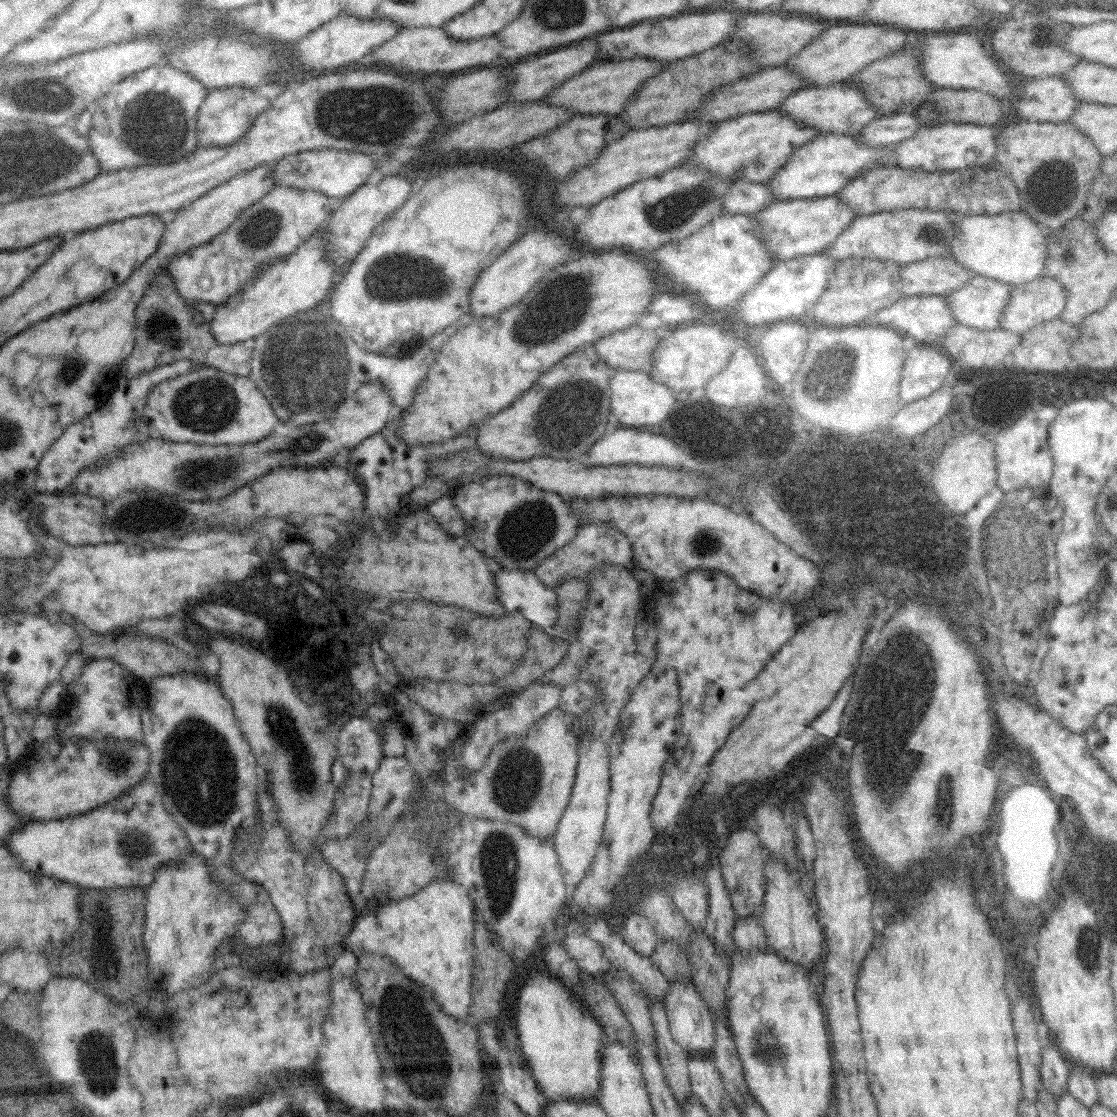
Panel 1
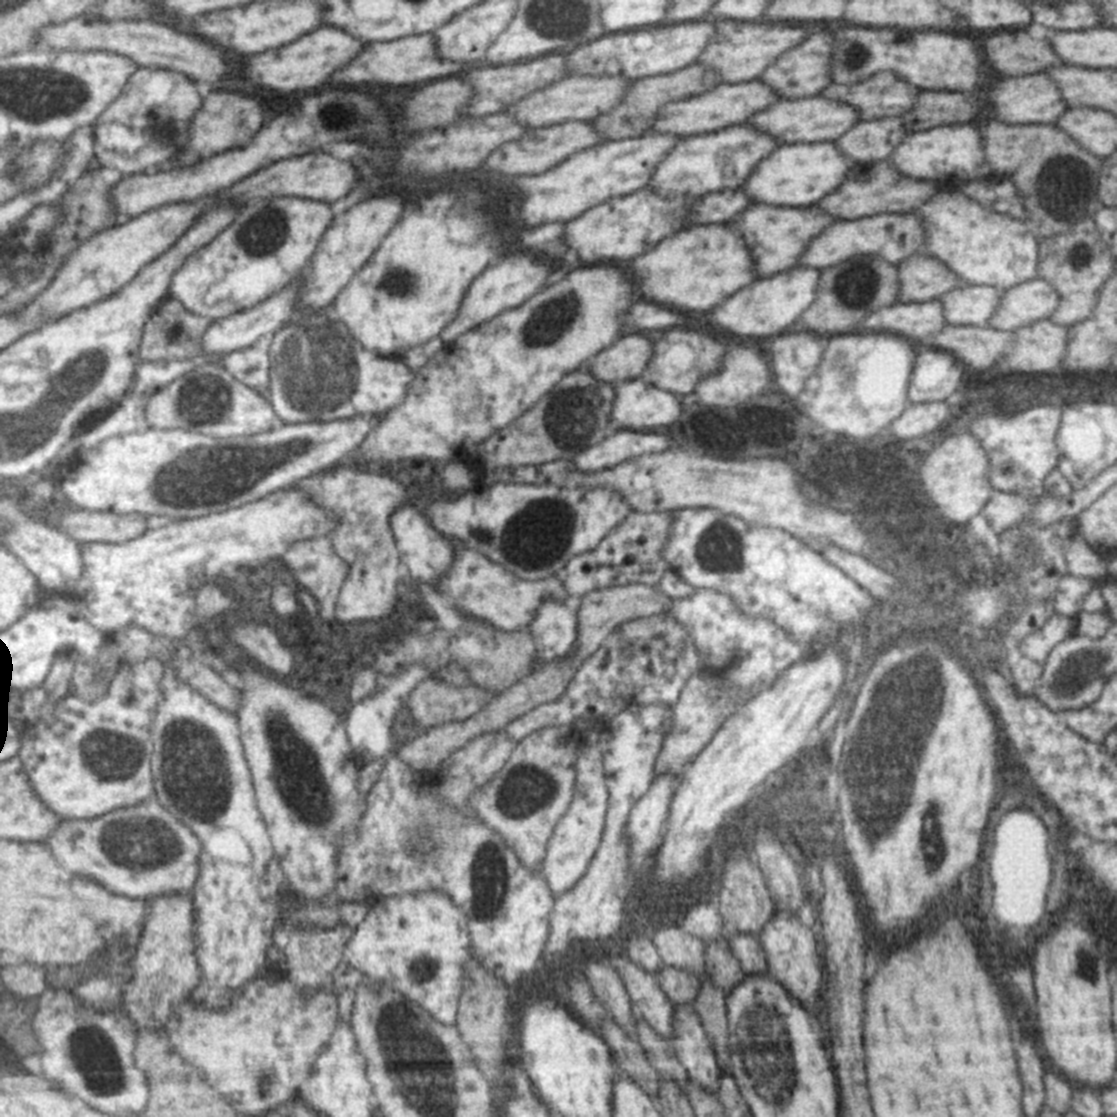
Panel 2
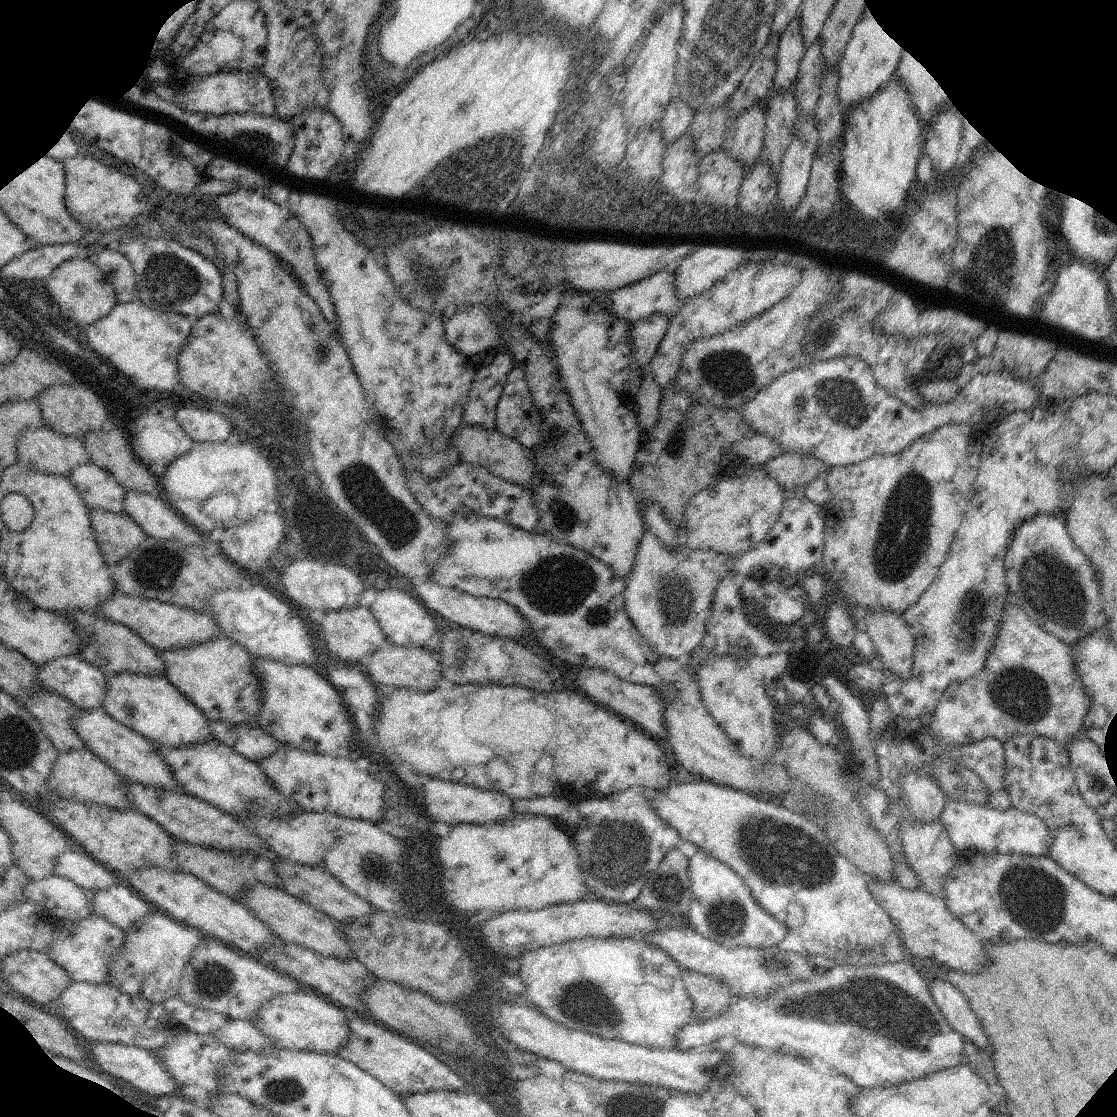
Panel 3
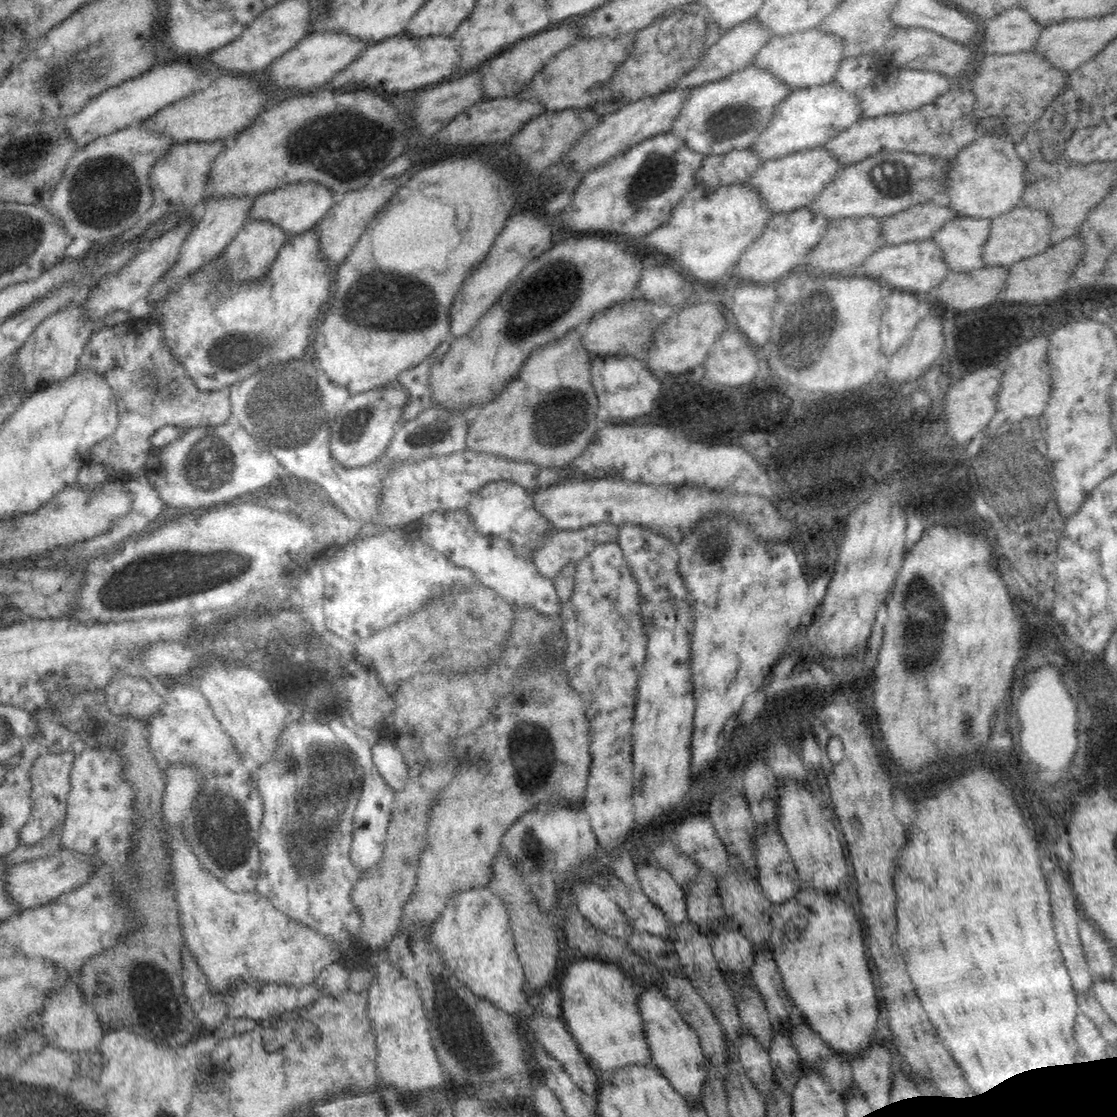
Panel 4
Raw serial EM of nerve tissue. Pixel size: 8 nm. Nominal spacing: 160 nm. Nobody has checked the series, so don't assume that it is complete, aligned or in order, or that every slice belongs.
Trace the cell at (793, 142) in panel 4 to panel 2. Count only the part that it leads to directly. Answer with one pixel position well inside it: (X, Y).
(797, 175)

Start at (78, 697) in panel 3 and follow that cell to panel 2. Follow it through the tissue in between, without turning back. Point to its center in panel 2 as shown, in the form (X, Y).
(872, 141)

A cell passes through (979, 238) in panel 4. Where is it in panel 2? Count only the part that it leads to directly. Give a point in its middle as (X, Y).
(966, 305)

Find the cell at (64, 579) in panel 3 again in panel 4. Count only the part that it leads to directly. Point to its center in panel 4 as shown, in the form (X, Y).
(988, 180)

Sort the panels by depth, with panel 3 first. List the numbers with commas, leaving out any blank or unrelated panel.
3, 2, 1, 4

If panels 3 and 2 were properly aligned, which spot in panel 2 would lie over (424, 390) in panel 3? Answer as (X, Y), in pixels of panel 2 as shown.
(765, 588)

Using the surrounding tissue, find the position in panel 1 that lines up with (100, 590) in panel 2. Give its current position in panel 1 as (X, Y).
(110, 593)

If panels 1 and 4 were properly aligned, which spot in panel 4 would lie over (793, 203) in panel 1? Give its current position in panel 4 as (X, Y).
(747, 173)

